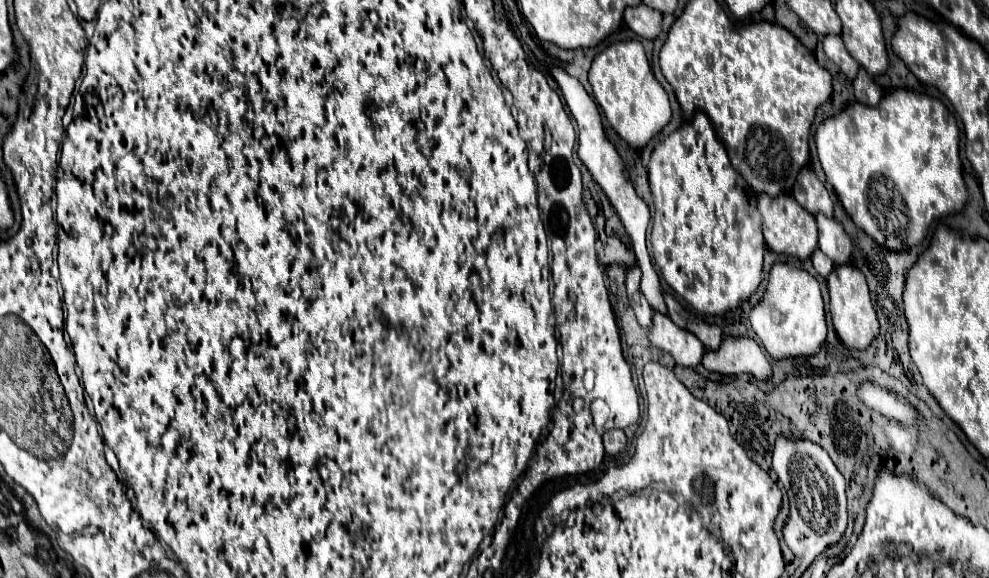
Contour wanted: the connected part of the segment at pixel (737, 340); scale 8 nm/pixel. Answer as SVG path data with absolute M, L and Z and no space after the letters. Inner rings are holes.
M725 337L719 351L703 355L703 367L723 375L749 373L755 379L769 379L771 365L765 353L751 337Z

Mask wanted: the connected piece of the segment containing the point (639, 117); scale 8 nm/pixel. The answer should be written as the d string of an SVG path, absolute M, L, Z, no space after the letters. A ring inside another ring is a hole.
M619 41L599 53L589 71L589 83L611 127L635 149L645 147L649 139L657 135L671 119L667 93L655 79L645 49L639 41Z

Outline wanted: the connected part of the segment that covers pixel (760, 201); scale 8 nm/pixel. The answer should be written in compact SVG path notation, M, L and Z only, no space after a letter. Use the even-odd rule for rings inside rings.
M787 193L771 197L771 195L757 195L757 209L763 219L763 235L765 243L775 253L795 255L799 259L807 259L817 249L817 225L815 217L809 211L803 211L799 203Z

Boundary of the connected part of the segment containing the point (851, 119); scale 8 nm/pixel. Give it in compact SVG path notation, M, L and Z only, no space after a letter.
M895 89L885 94L878 106L855 103L833 117L827 117L815 133L815 145L827 183L833 185L853 223L879 245L885 245L891 251L905 251L925 239L929 225L937 217L961 211L967 201L959 161L959 129L943 101L926 94Z

